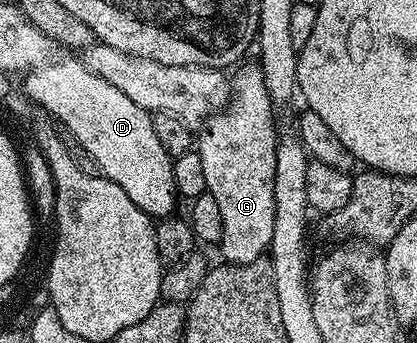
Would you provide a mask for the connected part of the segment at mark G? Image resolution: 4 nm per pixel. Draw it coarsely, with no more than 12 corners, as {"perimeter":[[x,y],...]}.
{"perimeter":[[258,64],[197,137],[228,264],[275,225],[279,132]]}

